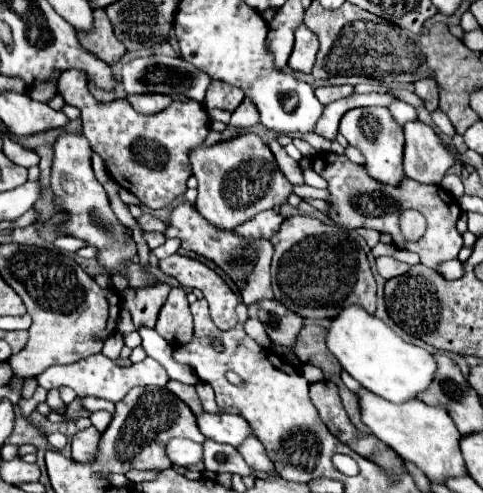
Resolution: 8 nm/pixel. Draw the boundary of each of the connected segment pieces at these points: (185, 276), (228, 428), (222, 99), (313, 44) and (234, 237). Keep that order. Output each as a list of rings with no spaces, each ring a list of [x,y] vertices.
[[[171,255],[167,259],[159,261],[159,269],[175,277],[183,287],[193,287],[203,293],[203,297],[209,303],[209,309],[213,311],[213,323],[219,329],[231,329],[237,325],[235,305],[239,303],[237,295],[227,287],[227,283],[211,271],[207,265],[203,265],[197,259],[189,259],[183,255]]]
[[[201,413],[197,415],[199,431],[213,441],[237,447],[247,435],[251,435],[249,423],[239,415],[229,413]]]
[[[213,81],[211,87],[207,89],[207,95],[203,99],[203,105],[207,109],[225,109],[225,111],[235,111],[239,103],[243,101],[243,91],[237,87],[231,87],[221,81]]]
[[[301,23],[295,29],[295,47],[293,47],[293,53],[291,53],[291,59],[289,59],[289,67],[293,71],[311,73],[317,51],[319,51],[319,39],[315,39],[315,33],[309,31]]]
[[[181,203],[171,211],[165,237],[179,239],[181,249],[193,251],[197,255],[203,255],[209,261],[219,261],[219,267],[233,279],[241,293],[241,301],[245,305],[257,303],[261,299],[273,299],[271,291],[271,277],[269,277],[269,265],[273,257],[273,245],[269,239],[247,239],[237,235],[235,231],[225,231],[215,225],[211,225],[207,219],[201,217],[201,213],[191,203]]]

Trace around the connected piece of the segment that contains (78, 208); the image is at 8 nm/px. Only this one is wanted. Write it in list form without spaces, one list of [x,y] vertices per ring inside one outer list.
[[[61,133],[55,139],[55,157],[51,169],[51,191],[55,193],[55,203],[69,213],[69,221],[65,223],[65,233],[71,237],[79,237],[89,245],[97,245],[101,249],[99,261],[109,269],[121,269],[135,257],[135,243],[129,235],[123,233],[123,225],[117,221],[115,213],[109,207],[107,193],[103,185],[95,179],[91,169],[91,147],[81,133]]]

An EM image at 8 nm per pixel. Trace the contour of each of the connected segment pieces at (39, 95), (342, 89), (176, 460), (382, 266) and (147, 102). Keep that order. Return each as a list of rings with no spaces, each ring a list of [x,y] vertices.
[[[43,83],[43,87],[31,87],[27,93],[29,93],[31,99],[47,103],[47,101],[57,93],[57,89],[55,89],[55,85],[51,85],[51,83]]]
[[[339,85],[339,87],[317,87],[315,89],[315,97],[319,99],[319,103],[327,105],[333,103],[337,99],[343,99],[347,95],[353,95],[355,87],[353,85]]]
[[[169,439],[167,443],[167,457],[171,457],[173,465],[187,467],[195,465],[203,459],[203,447],[191,439]]]
[[[379,257],[377,259],[377,271],[383,279],[393,279],[393,277],[399,277],[403,273],[407,273],[409,265],[407,263],[401,263],[393,257]]]
[[[147,93],[147,95],[127,95],[127,101],[129,101],[139,113],[157,113],[157,111],[163,111],[173,99],[171,99],[169,95]]]

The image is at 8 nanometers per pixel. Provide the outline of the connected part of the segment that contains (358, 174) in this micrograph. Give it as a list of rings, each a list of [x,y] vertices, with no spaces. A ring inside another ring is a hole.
[[[317,153],[313,159],[313,171],[319,173],[329,185],[329,211],[327,217],[335,221],[337,225],[345,225],[347,229],[359,229],[359,227],[369,227],[379,233],[389,233],[393,235],[393,243],[397,247],[405,247],[407,251],[415,251],[421,257],[421,263],[431,267],[433,271],[439,271],[439,265],[451,259],[457,259],[461,247],[463,247],[463,237],[459,235],[455,223],[461,215],[461,207],[457,201],[447,193],[445,189],[437,185],[423,185],[415,183],[411,179],[403,179],[401,187],[391,187],[383,185],[375,179],[371,179],[365,171],[363,165],[351,163],[345,155],[335,155],[335,153]],[[405,209],[417,209],[427,217],[427,233],[415,241],[415,243],[405,243],[399,231],[399,215]]]

